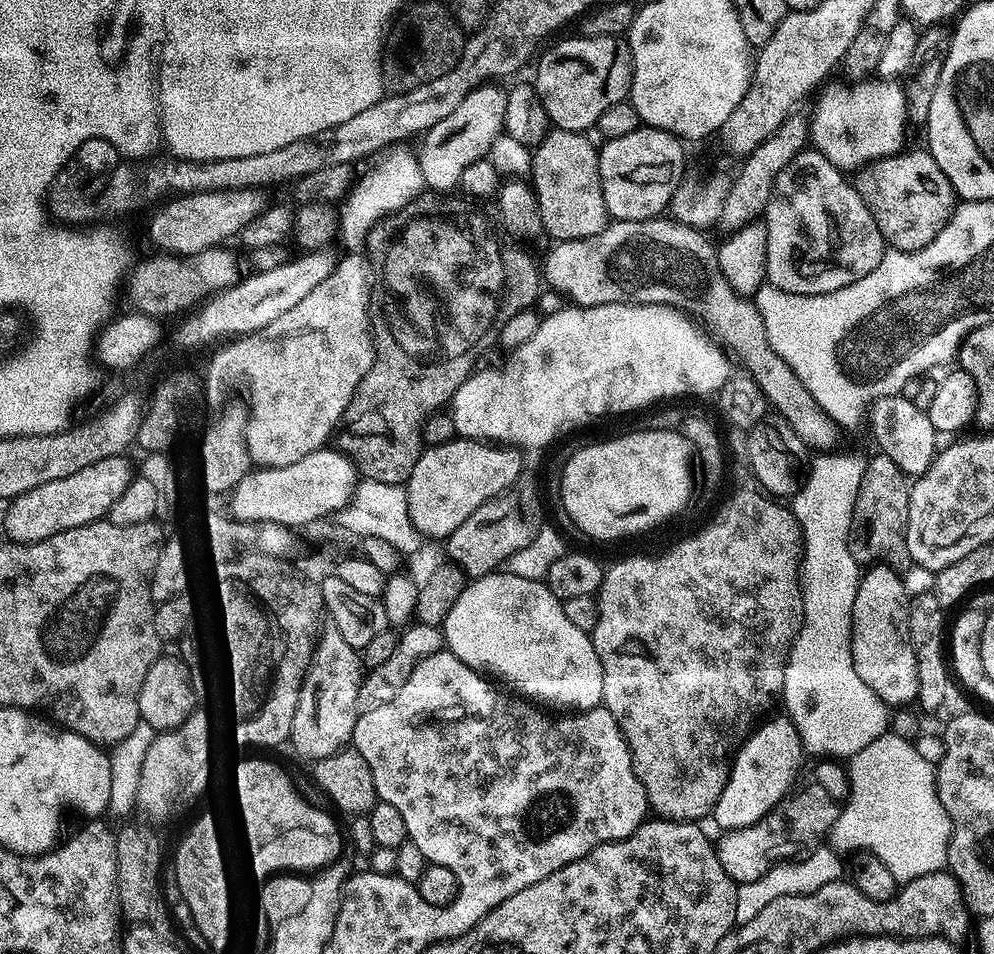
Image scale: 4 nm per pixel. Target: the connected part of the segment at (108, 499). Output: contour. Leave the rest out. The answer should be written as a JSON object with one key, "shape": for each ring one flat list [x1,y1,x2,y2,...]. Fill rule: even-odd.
{"shape":[[127,455,102,458,102,462,96,462,96,468,82,466,82,470,72,474,72,480,60,478,60,484,51,480,46,486,40,486,40,492,26,490,26,494,13,496,4,512,4,532,8,535,5,537,14,544,33,544,58,534,68,528,68,500,72,500,72,516,76,516,76,500,80,500,80,512,88,512,88,500,96,500,96,521,103,521,110,506,118,502,122,490,126,490,134,478,128,459],[68,492,72,492,72,496,68,496]]}

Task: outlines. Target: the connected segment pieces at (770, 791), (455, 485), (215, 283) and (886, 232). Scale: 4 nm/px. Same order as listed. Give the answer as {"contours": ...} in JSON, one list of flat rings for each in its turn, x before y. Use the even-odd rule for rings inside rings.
{"contours":[[[787,715,775,716,765,719,736,751,726,786,712,807,711,819,716,820,720,830,745,828,758,822,793,791,800,763,806,759,804,744]],[[451,439,445,444,436,444,433,448,432,445,425,447,406,481,409,518,424,538,447,538,451,532,458,530,458,526,462,526,462,522,466,522,466,518,470,518,470,514,474,514,474,510,478,510,478,506,494,498,505,488,510,488,522,475,520,467,524,460,515,447,497,446,495,443,479,440]],[[228,246,207,248,189,256,156,255,160,256,152,256,141,264,139,261,126,280,126,292,128,288,128,296,132,299,131,307,147,316,165,318,175,312,187,313,216,293,232,288,242,279,240,260]],[[901,150,895,156,883,156,865,164,855,173,856,193,866,202,878,230,888,248,903,252,922,250,946,226,956,211,958,197,950,178,942,174,942,166,934,162,931,152]]]}

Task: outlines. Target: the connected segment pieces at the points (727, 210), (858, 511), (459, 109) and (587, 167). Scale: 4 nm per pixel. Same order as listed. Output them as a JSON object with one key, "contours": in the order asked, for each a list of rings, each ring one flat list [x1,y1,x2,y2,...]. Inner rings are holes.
{"contours":[[[789,118,766,142,759,144,749,156,743,157,740,173,728,185,726,200,722,202,722,208,718,219,719,226,725,228,725,233,737,232,746,225,759,221,769,197,772,196,772,183,776,175,788,165,793,156,805,151,810,140,809,127,797,118]],[[876,454,872,461,867,461,858,486,858,498,854,502,852,533,848,536,848,549,850,554,854,554,857,564,884,564,901,574,913,567,910,550,906,546,909,487,909,477,889,456]],[[495,83,481,84,459,104,438,126,423,133,424,145,418,151,420,169,425,185,433,193,448,194,455,189,462,178,462,170,473,162,485,159,491,153,494,142,504,132,507,91]],[[553,127,544,140,535,145,532,152,532,170,530,184,536,194,536,201,540,207,540,217,544,223,545,233,553,241,581,240,598,234,608,227,610,217,606,210,606,202,602,194,600,181,600,154,597,145,588,141,589,137,582,132,567,132]]]}

